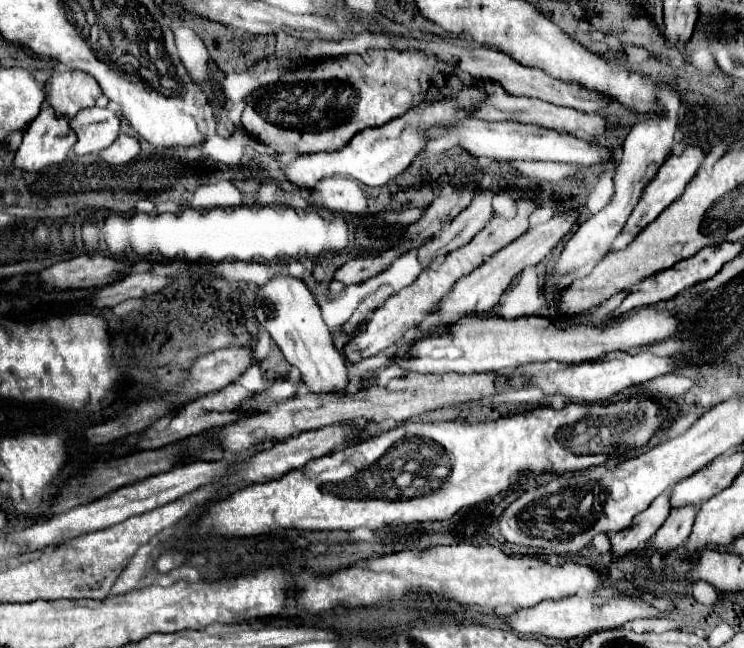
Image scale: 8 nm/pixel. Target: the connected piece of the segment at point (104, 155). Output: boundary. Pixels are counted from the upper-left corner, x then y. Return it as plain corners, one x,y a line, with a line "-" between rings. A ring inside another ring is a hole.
119,135
117,141
111,147
103,149
99,155
103,161
107,161
111,165
123,165
123,163
129,163
131,159
135,159
139,153
141,153
139,139
135,139
131,135

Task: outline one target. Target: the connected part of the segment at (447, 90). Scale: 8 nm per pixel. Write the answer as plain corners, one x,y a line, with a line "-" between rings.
451,75
451,77
447,79
447,83
445,83
443,89
429,89
427,95
431,95
431,93
439,93
439,95
455,95
461,87
463,87
463,83
461,83
455,75

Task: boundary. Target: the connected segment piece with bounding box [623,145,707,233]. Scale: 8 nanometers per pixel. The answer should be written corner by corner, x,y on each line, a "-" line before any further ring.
699,145
687,147
681,155
671,155
671,157
665,161
665,165
659,169
659,173
655,175
655,179
653,179
653,181
647,185
647,189
643,191
643,197
641,197
639,205
635,207
633,215
629,217
629,221
627,221
627,225
625,225
623,231
639,233
645,225
649,225
651,221
655,221
655,219
661,215
661,211
665,211
677,197
683,195
685,187
687,187
689,181
695,177
697,169
699,169
701,163
705,161
705,157
707,157
707,151
705,151
703,147
699,147

